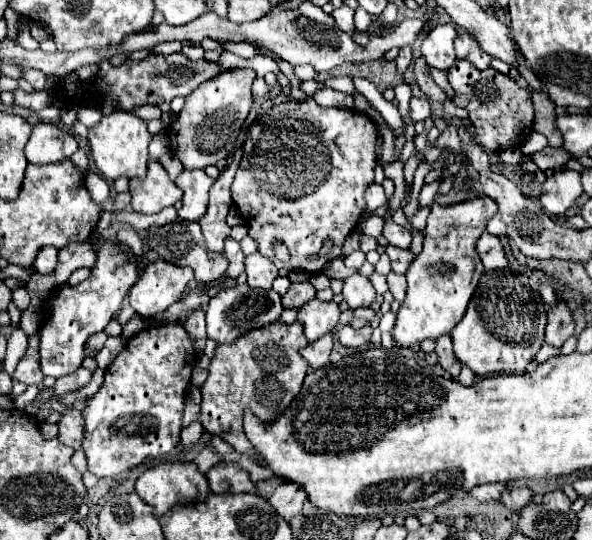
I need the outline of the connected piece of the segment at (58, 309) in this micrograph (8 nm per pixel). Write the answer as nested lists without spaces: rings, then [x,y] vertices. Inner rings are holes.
[[[100,240],[98,260],[90,270],[90,276],[72,286],[60,284],[52,290],[50,302],[52,310],[46,312],[46,322],[40,324],[40,370],[44,376],[60,378],[62,374],[74,372],[84,360],[84,344],[86,338],[104,330],[106,324],[120,312],[122,300],[126,298],[128,290],[140,278],[140,264],[134,258],[134,252],[124,242],[108,242]],[[44,328],[44,332],[42,332]],[[44,336],[44,342],[42,342]]]

